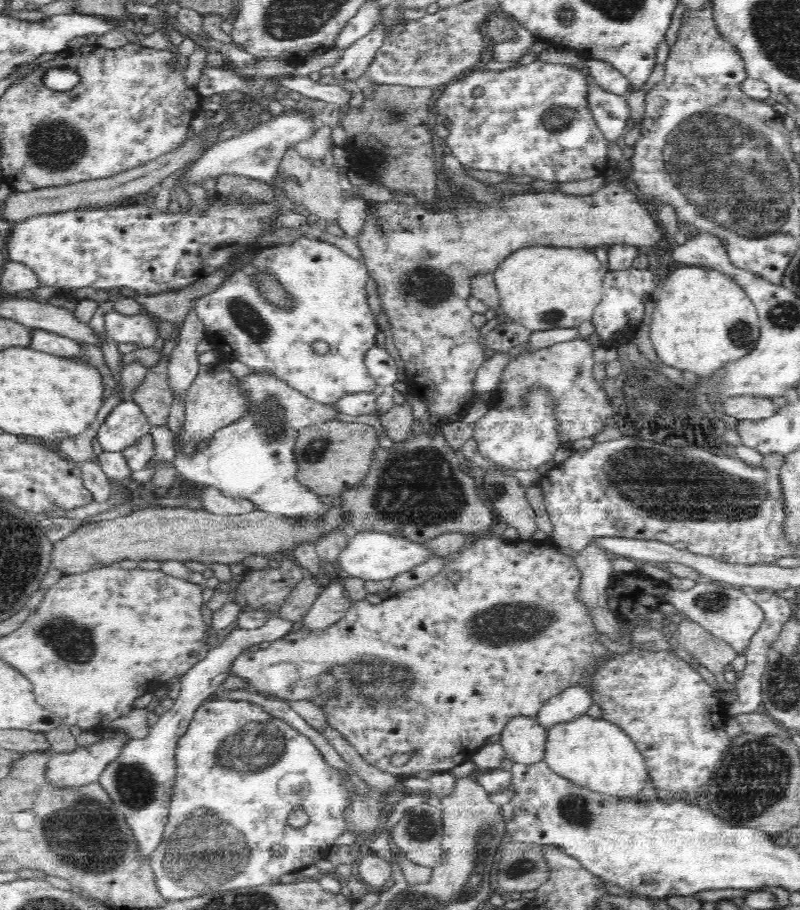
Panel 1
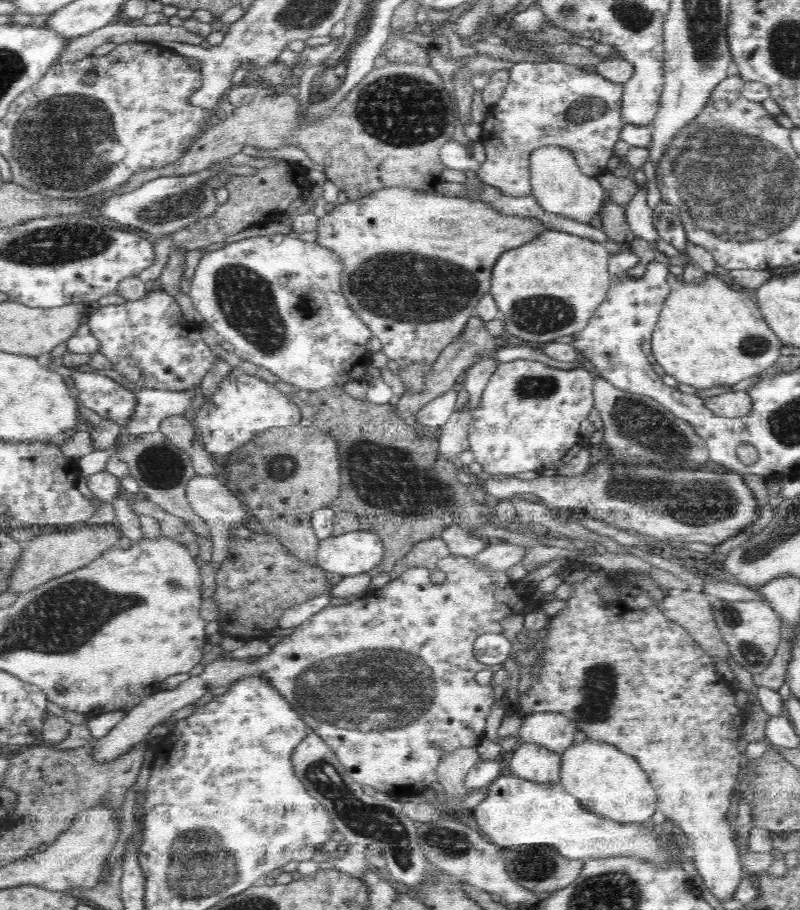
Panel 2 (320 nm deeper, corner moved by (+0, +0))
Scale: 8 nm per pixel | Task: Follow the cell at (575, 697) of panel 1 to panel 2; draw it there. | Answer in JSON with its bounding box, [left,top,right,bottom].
[516,712,576,753]

